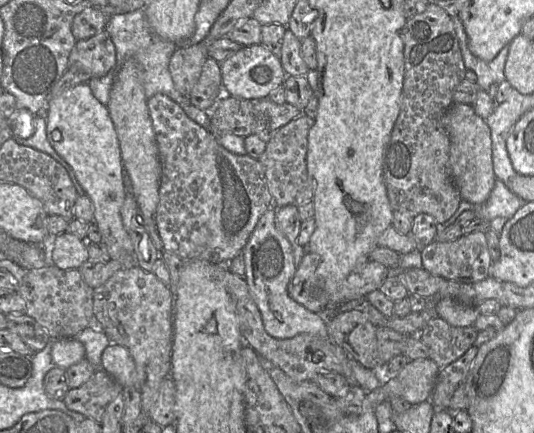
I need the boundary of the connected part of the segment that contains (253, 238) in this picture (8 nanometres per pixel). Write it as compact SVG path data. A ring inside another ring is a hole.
M271 206L265 211L243 249L244 279L261 313L264 328L270 336L277 339L292 338L301 333L330 338L324 315L306 309L288 293L288 284L297 268L291 243L275 225L275 211L276 206Z

